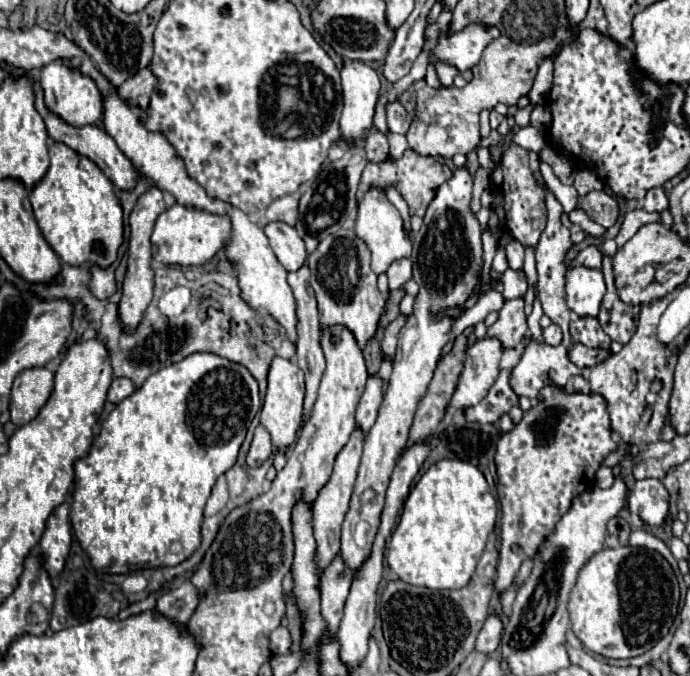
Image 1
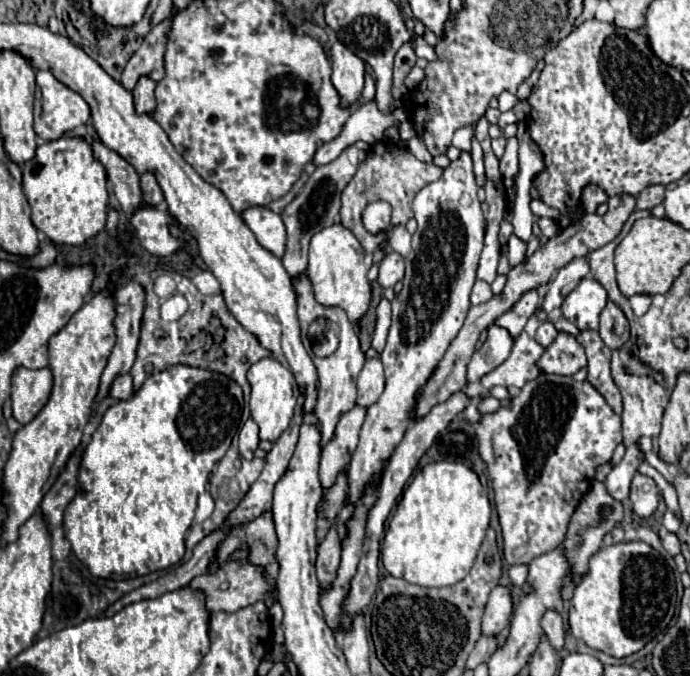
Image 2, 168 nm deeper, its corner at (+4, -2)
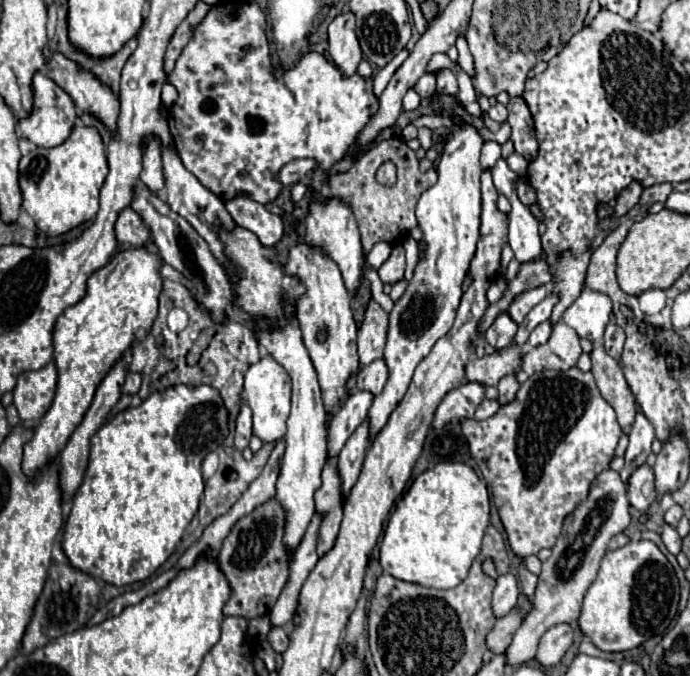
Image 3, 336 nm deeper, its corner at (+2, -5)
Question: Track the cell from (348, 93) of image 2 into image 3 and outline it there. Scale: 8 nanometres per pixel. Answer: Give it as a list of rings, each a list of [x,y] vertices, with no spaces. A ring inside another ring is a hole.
[[[350,10],[338,14],[328,26],[328,44],[334,64],[344,72],[344,76],[356,74],[358,62],[362,60],[362,50],[356,36],[354,14]]]

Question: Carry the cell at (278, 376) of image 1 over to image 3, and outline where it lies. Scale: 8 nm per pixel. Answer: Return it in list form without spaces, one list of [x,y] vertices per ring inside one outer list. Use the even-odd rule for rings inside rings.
[[[270,354],[260,358],[244,374],[242,398],[248,398],[248,406],[252,408],[252,432],[262,442],[276,442],[286,434],[286,418],[290,414],[290,376]]]

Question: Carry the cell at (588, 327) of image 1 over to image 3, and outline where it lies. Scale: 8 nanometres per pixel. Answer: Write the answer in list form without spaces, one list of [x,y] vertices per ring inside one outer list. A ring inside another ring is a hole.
[[[602,344],[594,346],[590,358],[592,358],[592,374],[596,378],[598,390],[602,392],[604,400],[614,408],[622,432],[630,434],[636,416],[636,402],[622,370],[618,368],[616,360],[606,354]]]

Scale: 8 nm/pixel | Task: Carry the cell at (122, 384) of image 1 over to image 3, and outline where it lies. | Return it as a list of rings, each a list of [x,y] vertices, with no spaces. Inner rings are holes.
[[[128,372],[126,376],[126,384],[124,384],[124,394],[136,394],[140,390],[140,382],[142,382],[142,376],[140,374],[134,374],[134,372]]]

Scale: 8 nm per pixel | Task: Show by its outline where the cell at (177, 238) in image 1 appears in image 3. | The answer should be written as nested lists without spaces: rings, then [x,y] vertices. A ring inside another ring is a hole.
[[[130,206],[118,214],[114,232],[118,242],[122,242],[124,246],[144,246],[150,242],[150,230]]]

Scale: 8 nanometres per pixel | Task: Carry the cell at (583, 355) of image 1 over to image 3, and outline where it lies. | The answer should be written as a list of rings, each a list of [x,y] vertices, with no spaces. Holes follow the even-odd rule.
[[[560,320],[552,326],[552,334],[546,344],[522,354],[522,372],[534,374],[542,370],[568,370],[576,366],[580,354],[582,348],[578,334]]]

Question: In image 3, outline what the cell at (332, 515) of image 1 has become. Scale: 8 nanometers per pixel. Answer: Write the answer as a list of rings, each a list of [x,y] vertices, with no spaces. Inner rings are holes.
[[[368,390],[352,392],[346,398],[346,402],[342,404],[342,410],[338,410],[338,414],[334,414],[330,422],[330,434],[328,434],[328,454],[330,456],[338,456],[344,442],[362,424],[362,420],[368,416],[372,400],[374,396]]]

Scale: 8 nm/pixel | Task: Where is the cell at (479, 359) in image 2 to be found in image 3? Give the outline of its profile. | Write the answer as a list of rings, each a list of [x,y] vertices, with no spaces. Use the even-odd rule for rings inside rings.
[[[502,312],[498,314],[498,318],[492,322],[492,326],[484,332],[486,340],[490,346],[494,348],[506,348],[512,344],[512,338],[518,330],[518,324],[510,318],[508,312]]]

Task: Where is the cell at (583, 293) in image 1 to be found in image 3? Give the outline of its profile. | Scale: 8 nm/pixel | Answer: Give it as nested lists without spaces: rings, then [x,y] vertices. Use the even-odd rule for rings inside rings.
[[[584,288],[574,304],[564,312],[562,320],[592,344],[602,342],[604,328],[612,314],[612,300],[606,294]]]

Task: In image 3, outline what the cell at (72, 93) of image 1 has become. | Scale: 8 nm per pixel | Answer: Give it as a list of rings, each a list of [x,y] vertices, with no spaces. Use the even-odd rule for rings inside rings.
[[[36,72],[32,78],[32,94],[34,94],[34,104],[32,104],[30,114],[18,120],[20,134],[36,146],[44,146],[44,148],[60,146],[70,136],[70,130],[78,116],[72,98],[52,78],[44,76],[42,72]]]

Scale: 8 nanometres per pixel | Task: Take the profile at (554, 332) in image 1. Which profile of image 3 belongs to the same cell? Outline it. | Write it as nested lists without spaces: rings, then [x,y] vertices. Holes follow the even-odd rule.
[[[550,322],[538,324],[538,326],[534,328],[534,332],[530,334],[530,338],[528,338],[528,346],[534,348],[534,346],[544,344],[544,342],[550,338],[550,332],[552,332],[552,324],[550,324]]]

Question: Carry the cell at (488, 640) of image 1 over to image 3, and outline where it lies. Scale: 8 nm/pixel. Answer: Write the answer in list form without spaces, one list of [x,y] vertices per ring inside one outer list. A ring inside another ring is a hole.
[[[502,574],[496,578],[496,588],[494,588],[494,598],[492,598],[492,608],[496,618],[508,614],[518,600],[518,580],[514,574]]]

